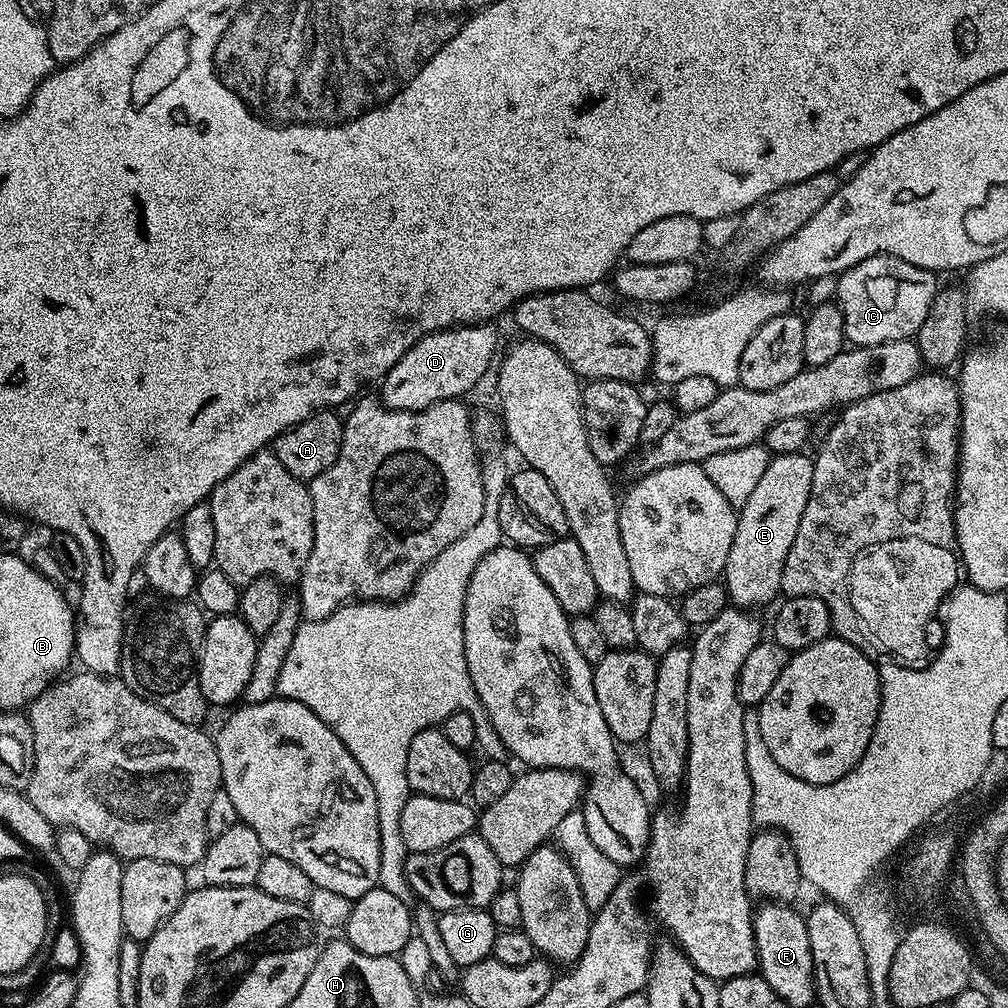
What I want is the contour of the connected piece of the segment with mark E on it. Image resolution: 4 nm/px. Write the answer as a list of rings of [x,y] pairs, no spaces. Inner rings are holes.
[[[804,452],[776,454],[766,466],[766,474],[754,486],[754,494],[746,498],[736,518],[734,546],[722,573],[728,583],[728,596],[733,605],[745,610],[756,610],[759,604],[768,604],[780,592],[786,554],[798,534],[798,522],[806,510],[814,482],[814,460]]]

